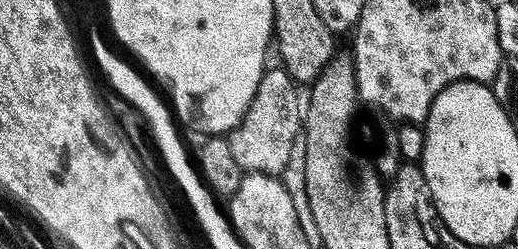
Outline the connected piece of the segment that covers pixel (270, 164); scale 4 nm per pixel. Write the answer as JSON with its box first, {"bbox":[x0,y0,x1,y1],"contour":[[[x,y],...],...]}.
{"bbox":[229,66,301,176],"contour":[[[282,66],[264,70],[242,123],[229,135],[233,161],[237,161],[244,172],[278,176],[292,166],[291,154],[295,151],[295,142],[301,139],[301,99],[299,103],[295,90],[295,80]]]}

